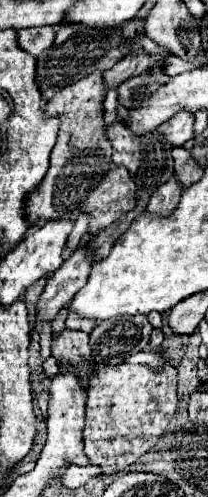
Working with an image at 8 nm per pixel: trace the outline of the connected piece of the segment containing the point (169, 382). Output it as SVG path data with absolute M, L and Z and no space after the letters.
M164 347L148 349L152 355L162 359L162 369L156 371L148 365L128 365L120 363L116 367L104 367L96 373L96 377L90 379L88 387L88 401L86 401L86 427L84 427L84 453L94 465L102 467L104 475L116 473L126 469L130 463L138 461L140 455L144 455L164 433L168 421L172 419L176 411L176 367L166 361Z

